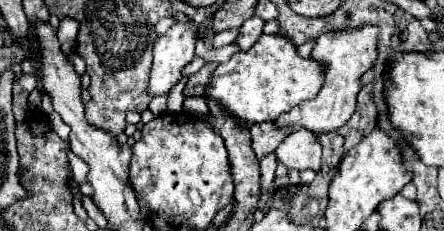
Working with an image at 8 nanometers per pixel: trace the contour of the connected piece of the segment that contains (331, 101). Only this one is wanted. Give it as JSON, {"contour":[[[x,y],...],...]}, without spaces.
{"contour":[[[361,26],[361,28],[321,34],[315,42],[311,58],[323,66],[323,74],[325,74],[323,86],[313,100],[307,100],[301,106],[295,106],[291,112],[281,114],[275,120],[275,126],[279,130],[307,128],[315,134],[339,130],[355,112],[357,92],[361,90],[361,86],[359,86],[361,74],[367,72],[377,58],[377,34],[379,34],[377,26]]]}

